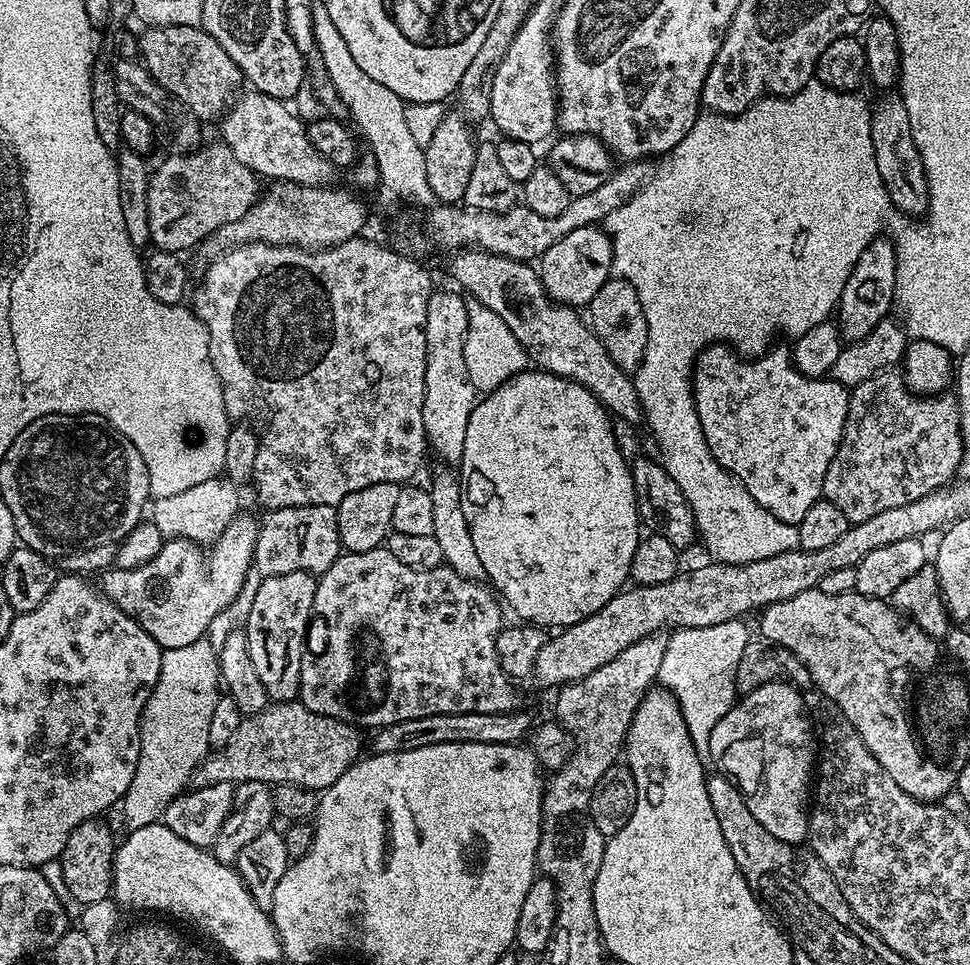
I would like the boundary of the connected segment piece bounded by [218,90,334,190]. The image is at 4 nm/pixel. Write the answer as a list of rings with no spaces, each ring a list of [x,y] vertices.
[[[255,90],[246,92],[233,103],[218,124],[219,139],[233,151],[234,157],[268,182],[292,181],[309,190],[331,185],[334,166],[321,152],[314,150],[305,121],[300,121],[283,100],[275,100]]]

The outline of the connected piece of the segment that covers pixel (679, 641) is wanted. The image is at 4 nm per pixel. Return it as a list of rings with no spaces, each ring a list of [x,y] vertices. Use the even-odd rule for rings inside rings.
[[[738,619],[718,622],[718,626],[677,628],[669,635],[666,654],[662,657],[659,683],[667,688],[678,702],[696,753],[702,758],[708,756],[710,734],[714,734],[714,726],[722,722],[722,718],[738,699],[738,662],[750,639],[744,623],[743,619]]]

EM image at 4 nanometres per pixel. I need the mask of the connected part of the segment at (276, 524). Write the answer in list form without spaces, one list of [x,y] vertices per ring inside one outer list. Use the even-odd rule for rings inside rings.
[[[294,506],[273,508],[256,530],[252,562],[261,577],[311,572],[322,574],[342,554],[336,509],[333,506]]]

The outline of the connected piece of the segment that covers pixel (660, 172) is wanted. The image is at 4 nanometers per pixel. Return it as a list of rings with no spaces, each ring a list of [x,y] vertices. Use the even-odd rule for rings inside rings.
[[[813,82],[805,86],[802,90],[798,90],[792,96],[764,96],[760,100],[756,100],[746,110],[742,110],[737,116],[718,116],[715,114],[701,114],[697,116],[694,126],[690,126],[690,134],[686,134],[686,138],[682,138],[682,142],[678,142],[678,146],[674,146],[671,152],[667,153],[659,161],[660,164],[649,175],[648,180],[638,189],[630,199],[622,206],[618,206],[618,210],[614,210],[604,219],[602,227],[607,232],[612,240],[612,271],[617,277],[626,282],[630,282],[630,286],[634,286],[634,290],[638,294],[638,302],[642,302],[642,310],[646,314],[646,326],[648,327],[648,337],[646,338],[646,354],[644,360],[640,364],[640,369],[634,373],[634,381],[636,383],[638,398],[640,399],[641,410],[643,412],[643,423],[648,424],[648,428],[652,431],[652,436],[656,439],[656,444],[660,447],[660,456],[658,455],[659,463],[664,465],[666,474],[670,474],[670,478],[674,478],[674,482],[678,482],[678,490],[682,490],[682,494],[686,498],[686,502],[692,508],[692,513],[696,519],[696,529],[699,537],[704,540],[704,548],[709,552],[713,561],[721,564],[749,564],[750,562],[758,562],[762,556],[773,556],[774,554],[782,554],[783,552],[794,552],[800,548],[798,542],[798,530],[796,525],[787,524],[778,518],[774,518],[774,514],[767,512],[762,506],[758,506],[758,502],[754,502],[754,498],[750,498],[750,494],[746,490],[746,486],[742,486],[742,482],[737,480],[735,476],[723,468],[714,458],[714,454],[710,454],[710,446],[706,446],[706,434],[702,434],[702,422],[698,422],[698,410],[696,409],[696,397],[692,391],[692,381],[694,376],[694,365],[696,359],[700,357],[700,353],[706,348],[713,346],[727,346],[735,350],[741,357],[755,358],[764,355],[769,348],[773,347],[775,338],[779,332],[785,332],[789,338],[795,338],[806,334],[806,330],[810,330],[814,326],[825,323],[829,319],[828,316],[833,315],[834,309],[840,303],[840,295],[846,286],[846,282],[852,273],[854,262],[858,262],[858,254],[862,254],[862,250],[866,250],[866,246],[871,240],[877,239],[881,235],[880,232],[884,228],[884,223],[888,220],[888,215],[893,215],[894,209],[892,200],[888,196],[886,186],[882,182],[882,178],[878,174],[878,166],[876,165],[876,151],[872,145],[872,117],[870,115],[869,105],[863,104],[859,100],[859,95],[856,94],[838,94],[832,88],[828,88],[825,84]]]

